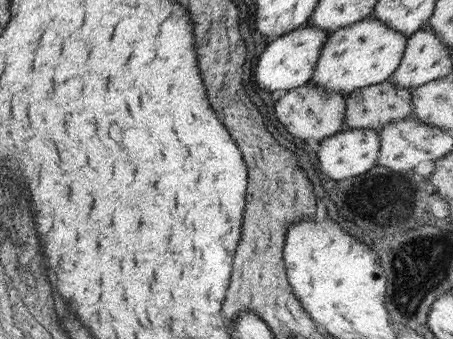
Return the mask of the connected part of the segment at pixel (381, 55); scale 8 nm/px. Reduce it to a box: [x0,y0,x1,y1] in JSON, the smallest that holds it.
[310,16,407,97]

